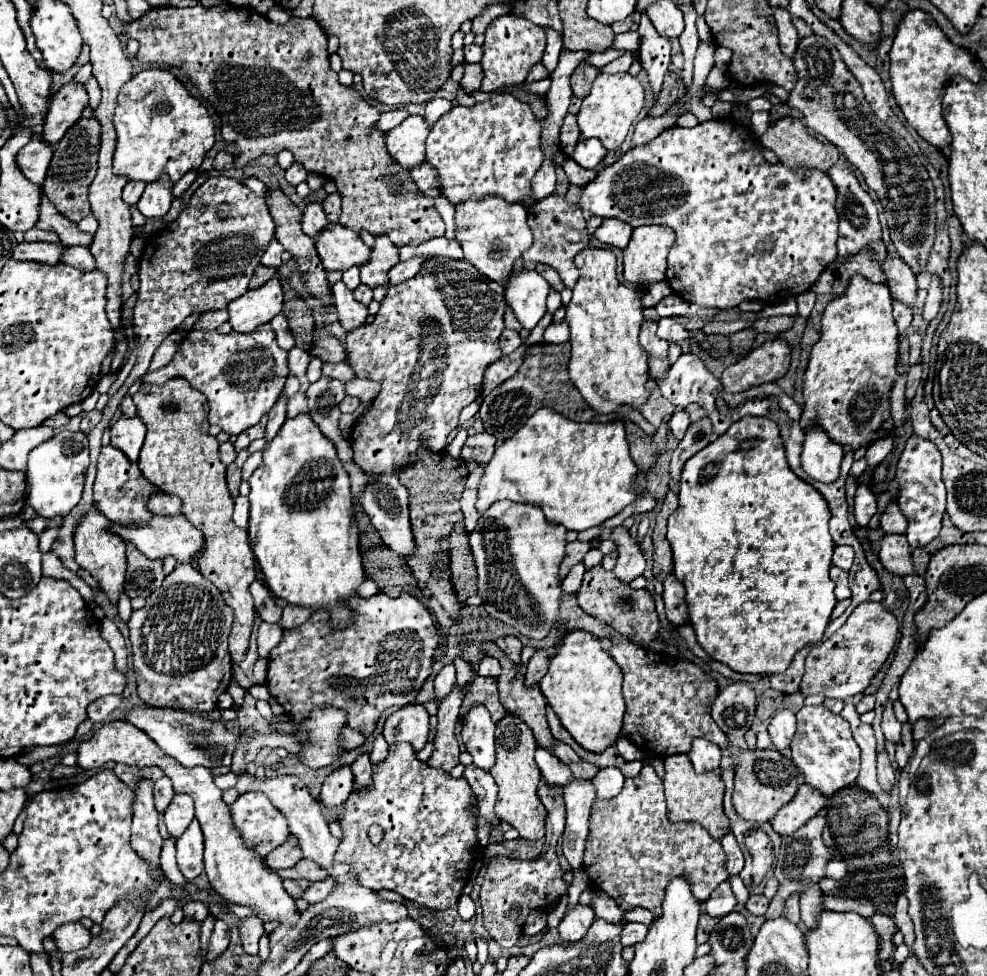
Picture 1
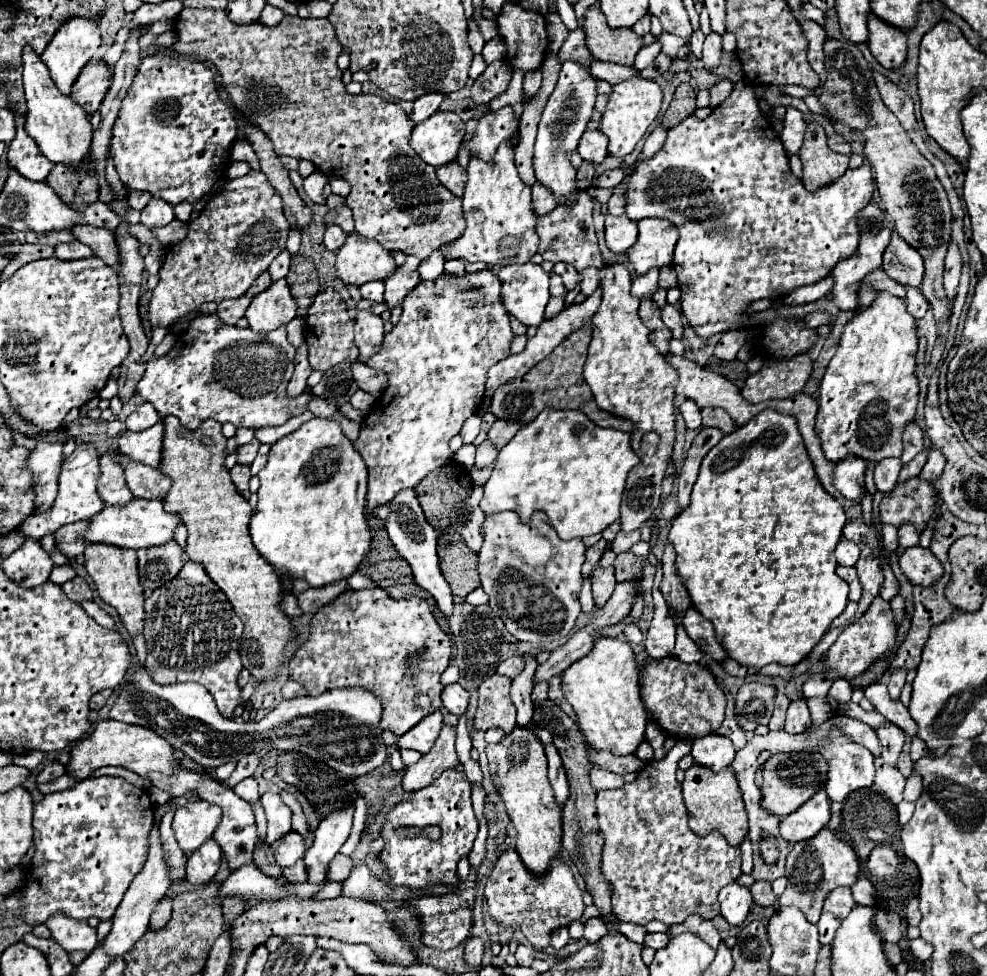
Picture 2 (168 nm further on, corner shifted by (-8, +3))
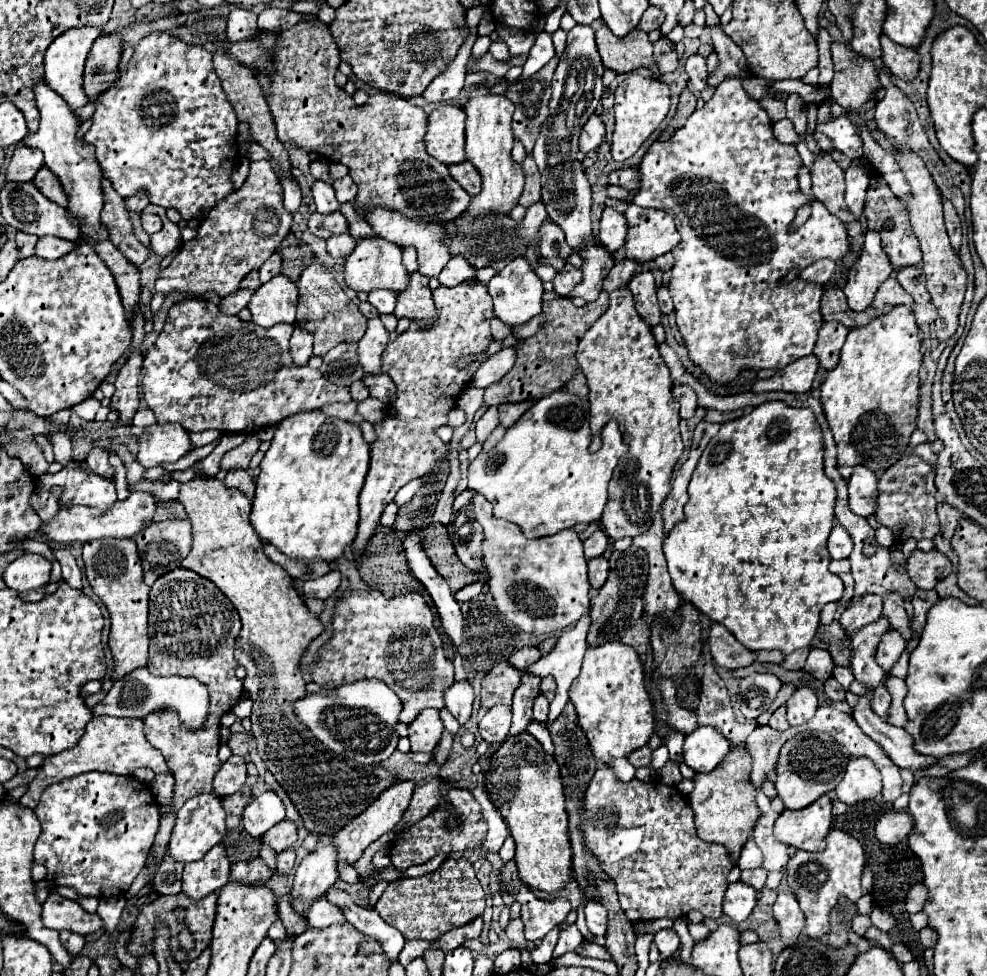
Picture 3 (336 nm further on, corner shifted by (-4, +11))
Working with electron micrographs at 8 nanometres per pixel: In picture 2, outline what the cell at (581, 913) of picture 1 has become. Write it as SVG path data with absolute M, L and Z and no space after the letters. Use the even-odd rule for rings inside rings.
M591 918L591 920L587 920L587 924L585 924L585 938L589 940L589 942L597 942L599 938L603 938L607 934L607 926L605 926L605 922L601 920L601 918Z

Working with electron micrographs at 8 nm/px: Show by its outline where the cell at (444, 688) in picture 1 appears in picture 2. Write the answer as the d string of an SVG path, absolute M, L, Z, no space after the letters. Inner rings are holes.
M451 684L445 688L443 696L443 706L455 714L455 716L463 716L467 712L469 706L469 692L461 686L461 684Z

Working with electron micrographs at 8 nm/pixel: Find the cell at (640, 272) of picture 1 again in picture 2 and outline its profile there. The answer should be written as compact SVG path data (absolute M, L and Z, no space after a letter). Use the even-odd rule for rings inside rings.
M645 218L639 222L639 238L627 250L627 258L637 274L645 274L653 266L671 264L677 240L679 232L669 220Z

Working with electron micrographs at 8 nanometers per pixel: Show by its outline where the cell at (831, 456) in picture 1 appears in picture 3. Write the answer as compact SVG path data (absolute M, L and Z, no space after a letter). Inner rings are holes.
M865 466L853 468L853 474L847 480L847 488L849 508L863 518L871 516L877 504L877 476L873 476L873 470Z

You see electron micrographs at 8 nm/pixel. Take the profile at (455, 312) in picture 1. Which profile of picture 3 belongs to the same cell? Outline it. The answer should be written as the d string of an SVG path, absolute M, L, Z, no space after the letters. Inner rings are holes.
M467 280L467 282L461 282L453 288L439 286L437 290L433 290L433 300L435 300L435 308L437 308L437 324L423 326L423 324L417 324L417 320L411 320L409 330L399 334L395 340L391 340L381 356L383 372L387 372L393 378L393 382L397 386L397 394L395 394L395 400L389 404L389 412L383 418L383 422L375 424L377 440L371 442L371 446L369 446L371 448L371 466L369 466L363 490L359 494L361 518L359 518L359 532L357 532L357 538L353 544L355 554L363 552L367 540L371 538L371 534L375 532L375 528L379 524L379 516L381 516L383 508L389 502L393 502L397 490L403 488L407 482L429 474L433 470L433 464L437 464L437 460L443 460L447 456L449 448L437 436L437 428L447 424L447 416L455 408L459 394L469 386L473 372L489 358L487 348L493 342L491 328L489 328L491 318L493 318L493 302L489 300L487 284L483 284L481 280ZM463 358L473 358L473 362L461 368L457 362Z

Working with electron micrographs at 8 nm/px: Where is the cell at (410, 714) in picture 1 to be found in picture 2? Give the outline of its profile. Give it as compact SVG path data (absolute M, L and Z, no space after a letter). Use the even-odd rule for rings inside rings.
M433 712L433 714L425 716L425 720L421 720L421 724L415 724L409 732L405 732L399 738L397 746L399 748L411 748L411 750L417 750L421 754L427 754L431 750L431 746L435 744L441 726L443 726L443 714Z

